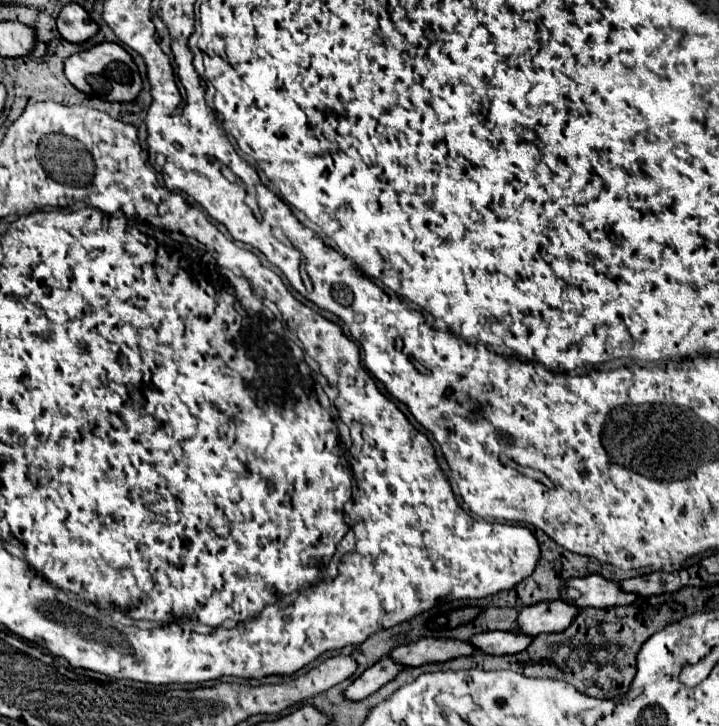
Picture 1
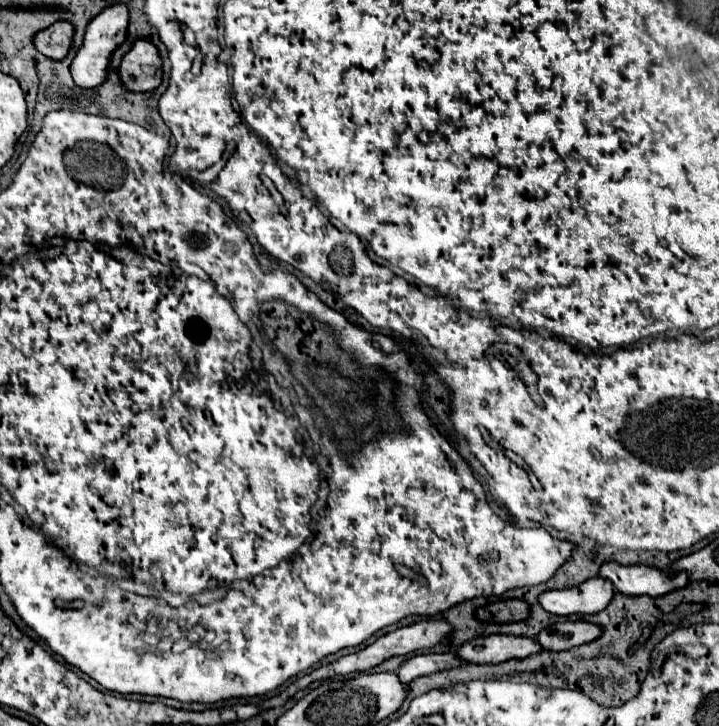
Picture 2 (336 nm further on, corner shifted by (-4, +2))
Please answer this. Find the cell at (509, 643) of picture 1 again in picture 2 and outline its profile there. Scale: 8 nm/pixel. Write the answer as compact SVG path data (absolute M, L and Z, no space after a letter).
M557 622L541 630L541 634L537 634L535 640L541 644L543 650L561 652L593 642L595 638L599 638L599 634L601 628L589 622Z

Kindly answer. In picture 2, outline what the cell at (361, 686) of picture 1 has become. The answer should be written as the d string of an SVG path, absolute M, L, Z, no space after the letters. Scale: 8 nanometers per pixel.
M453 652L419 654L419 656L405 660L399 666L397 676L399 676L401 684L409 684L411 680L415 680L419 676L427 676L427 674L433 674L433 672L439 672L439 670L449 670L449 668L455 668L455 666L461 666L461 660Z

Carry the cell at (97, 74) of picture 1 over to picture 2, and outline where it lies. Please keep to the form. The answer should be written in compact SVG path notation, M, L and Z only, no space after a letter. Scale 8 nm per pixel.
M135 40L123 56L117 76L129 92L149 92L161 84L163 64L157 48L147 40Z

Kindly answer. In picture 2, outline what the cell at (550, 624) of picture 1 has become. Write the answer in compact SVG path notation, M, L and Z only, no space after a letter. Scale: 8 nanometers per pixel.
M595 576L573 588L549 590L539 596L539 604L555 616L597 614L609 604L613 594L613 586L607 580Z

